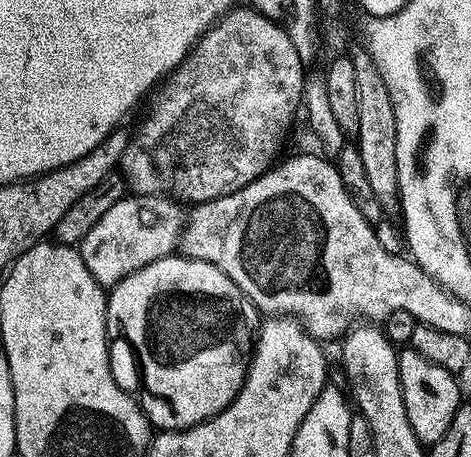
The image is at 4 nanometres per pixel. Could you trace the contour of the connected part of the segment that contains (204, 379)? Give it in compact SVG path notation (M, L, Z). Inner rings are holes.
M184 254L165 256L161 260L151 262L139 270L135 270L127 278L123 278L117 284L108 289L105 301L105 332L110 338L109 365L113 371L113 377L118 386L130 394L135 393L138 404L145 412L150 425L157 430L180 430L183 428L194 428L202 424L209 417L222 412L226 406L239 394L239 390L245 381L247 371L247 357L255 347L255 333L259 328L259 309L249 297L223 274L215 266L211 266L202 260L190 260Z

